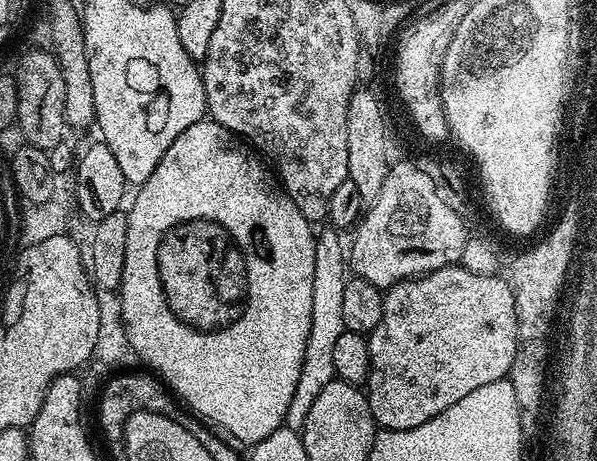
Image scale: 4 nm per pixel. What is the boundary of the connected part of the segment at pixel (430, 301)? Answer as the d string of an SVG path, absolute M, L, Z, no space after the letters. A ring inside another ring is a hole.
M459 263L436 269L430 273L424 273L422 277L411 277L408 281L397 281L390 289L384 290L383 319L379 319L379 323L373 328L372 333L368 334L368 339L371 367L369 368L369 380L367 382L367 396L374 422L381 429L394 429L395 431L414 429L423 423L427 423L427 419L435 419L435 415L447 411L447 407L451 407L451 403L459 403L459 399L463 399L463 395L471 395L471 391L476 391L486 381L494 381L495 377L503 379L507 375L507 371L512 367L513 360L516 357L517 349L513 288L504 276L475 275L474 272L467 271Z

